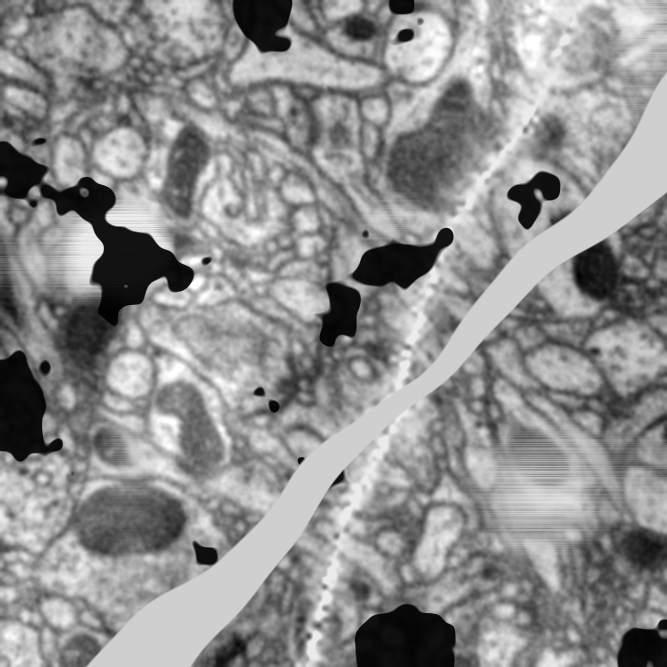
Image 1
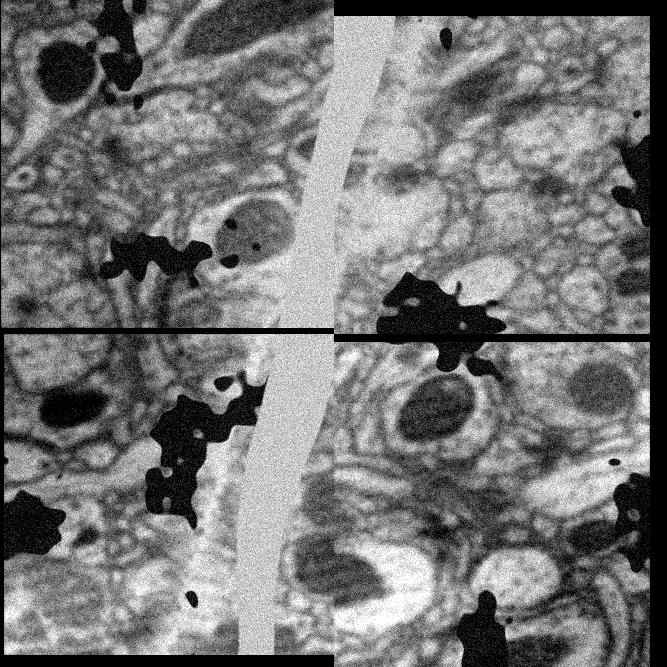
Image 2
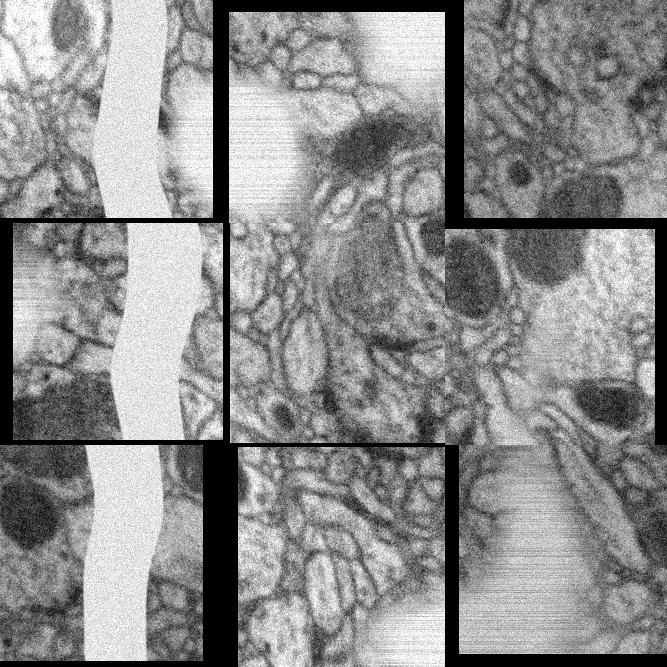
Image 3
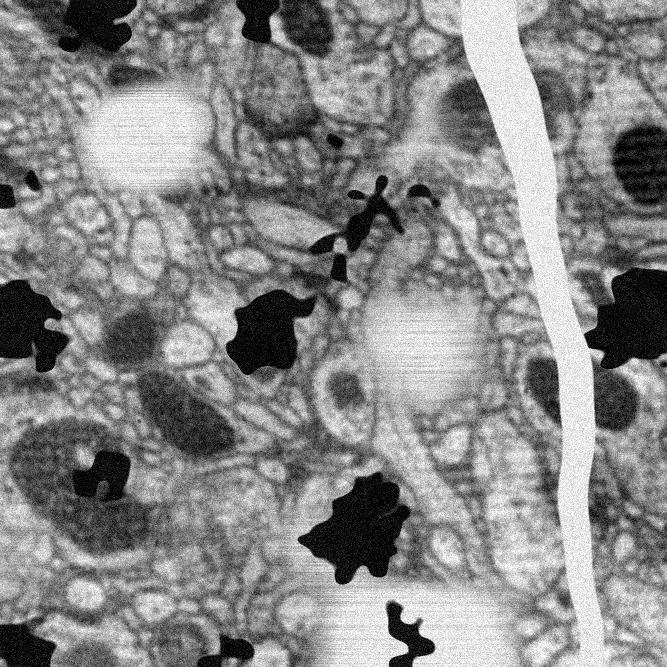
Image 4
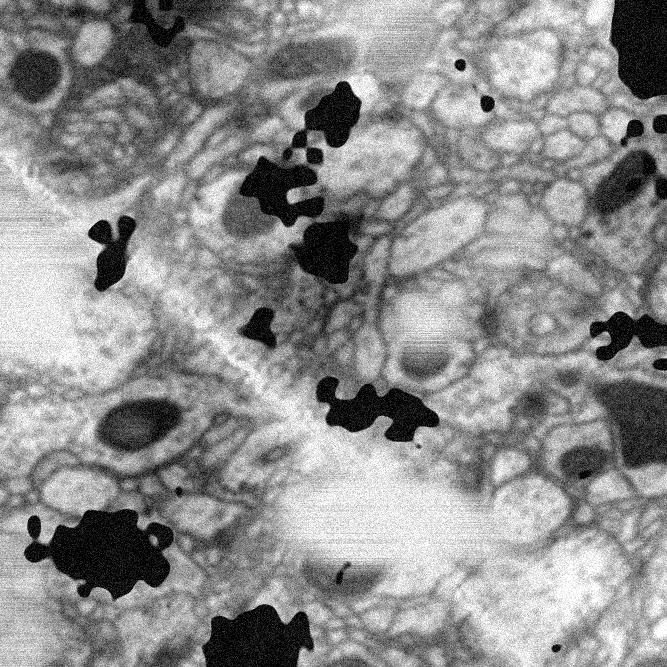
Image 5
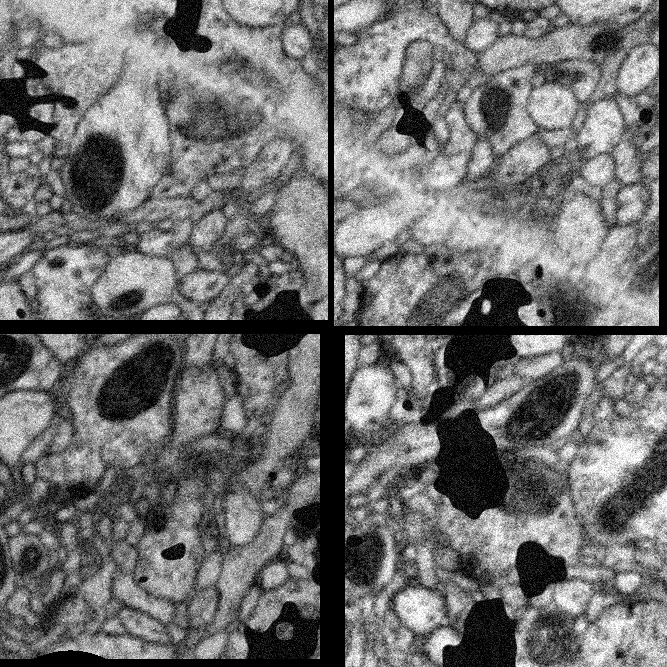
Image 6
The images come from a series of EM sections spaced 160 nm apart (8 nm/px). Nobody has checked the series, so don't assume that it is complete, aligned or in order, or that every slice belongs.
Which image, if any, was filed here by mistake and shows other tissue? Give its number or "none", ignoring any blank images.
none

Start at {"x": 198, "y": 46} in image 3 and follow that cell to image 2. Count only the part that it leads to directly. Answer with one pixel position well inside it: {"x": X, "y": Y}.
{"x": 590, "y": 230}

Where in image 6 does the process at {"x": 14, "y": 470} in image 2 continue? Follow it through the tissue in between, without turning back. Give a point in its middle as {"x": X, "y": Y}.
{"x": 10, "y": 427}

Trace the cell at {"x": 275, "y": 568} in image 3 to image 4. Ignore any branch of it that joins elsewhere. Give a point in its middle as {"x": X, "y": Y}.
{"x": 626, "y": 142}

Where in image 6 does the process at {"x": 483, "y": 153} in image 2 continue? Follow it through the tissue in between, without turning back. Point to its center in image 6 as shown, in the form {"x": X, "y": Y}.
{"x": 578, "y": 226}

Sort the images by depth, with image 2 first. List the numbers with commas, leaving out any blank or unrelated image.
2, 5, 4, 6, 1, 3

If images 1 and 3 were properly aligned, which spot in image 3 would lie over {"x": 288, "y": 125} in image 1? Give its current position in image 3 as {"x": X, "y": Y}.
{"x": 93, "y": 256}

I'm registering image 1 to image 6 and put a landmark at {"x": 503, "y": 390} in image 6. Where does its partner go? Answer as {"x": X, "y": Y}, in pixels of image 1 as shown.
{"x": 153, "y": 431}

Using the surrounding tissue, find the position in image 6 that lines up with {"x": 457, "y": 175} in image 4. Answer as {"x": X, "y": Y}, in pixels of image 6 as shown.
{"x": 253, "y": 156}

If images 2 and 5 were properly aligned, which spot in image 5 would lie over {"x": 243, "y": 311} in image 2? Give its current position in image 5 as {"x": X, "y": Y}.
{"x": 266, "y": 281}

